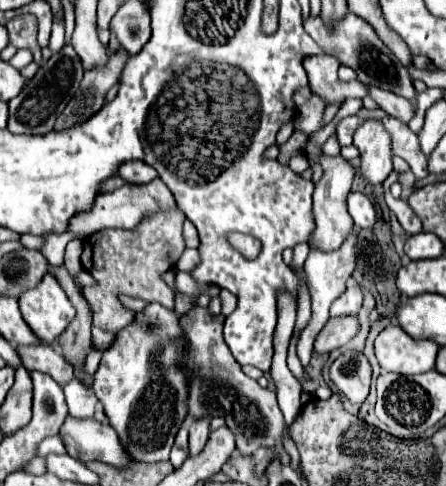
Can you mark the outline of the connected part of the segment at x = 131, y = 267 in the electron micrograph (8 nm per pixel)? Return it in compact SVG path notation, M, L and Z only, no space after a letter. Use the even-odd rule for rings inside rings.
M171 210L143 220L133 230L101 230L83 240L83 268L99 282L97 286L83 288L83 294L93 310L93 326L117 334L121 328L131 324L135 312L127 310L119 302L119 294L129 294L145 302L159 302L165 308L173 310L175 292L163 282L161 272L173 268L185 250L185 242L181 236L183 222L183 212Z

